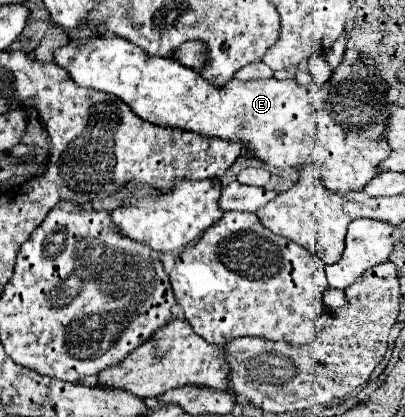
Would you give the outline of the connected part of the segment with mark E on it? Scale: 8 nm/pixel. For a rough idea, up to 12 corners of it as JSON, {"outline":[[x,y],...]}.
{"outline":[[117,36],[55,50],[151,124],[313,162],[335,194],[389,156],[373,66],[219,90]]}

